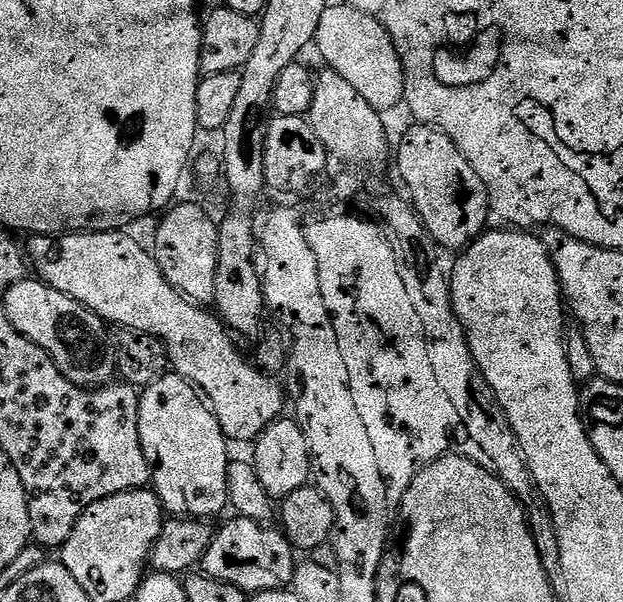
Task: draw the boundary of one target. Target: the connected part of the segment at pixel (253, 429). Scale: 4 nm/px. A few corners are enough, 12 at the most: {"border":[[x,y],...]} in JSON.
{"border":[[120,229],[28,239],[32,273],[147,332],[230,443],[282,417],[276,377],[233,347]]}

